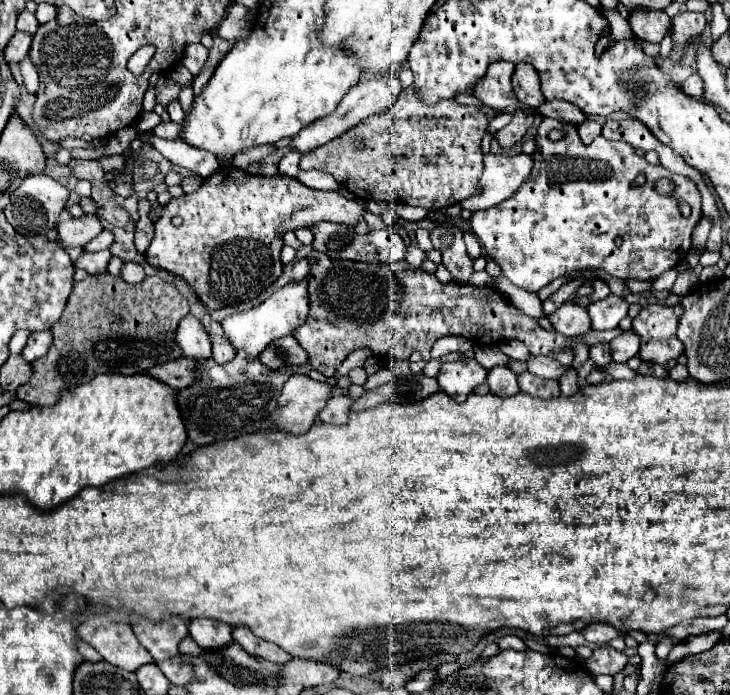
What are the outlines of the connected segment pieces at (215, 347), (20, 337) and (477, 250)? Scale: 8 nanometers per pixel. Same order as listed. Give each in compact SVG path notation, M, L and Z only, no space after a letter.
M212 336L212 358L218 364L230 362L234 356L236 356L236 350L232 348L232 344L228 340L224 340L220 336Z
M18 330L18 332L12 336L12 340L10 340L10 354L18 354L18 352L22 352L28 334L30 334L28 330Z
M464 232L462 236L464 236L464 242L466 242L466 248L468 248L468 252L472 254L472 258L478 258L478 256L482 254L482 248L480 248L480 244L478 244L476 236L474 236L472 232Z

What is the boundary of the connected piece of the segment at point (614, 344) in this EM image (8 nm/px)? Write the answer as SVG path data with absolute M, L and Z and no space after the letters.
M630 330L622 332L610 342L614 362L628 362L638 354L638 348L640 348L640 338L636 338L636 334Z

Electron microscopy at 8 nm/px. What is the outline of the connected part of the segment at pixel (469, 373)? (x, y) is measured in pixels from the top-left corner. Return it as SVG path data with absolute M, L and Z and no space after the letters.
M474 358L446 362L438 374L440 390L456 402L464 402L466 396L480 384L486 382L488 370L482 368Z

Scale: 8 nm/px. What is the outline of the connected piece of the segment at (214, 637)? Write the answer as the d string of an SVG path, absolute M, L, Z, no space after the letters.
M206 618L192 620L188 626L188 632L192 640L204 650L226 648L232 642L232 628L216 620L206 620Z

